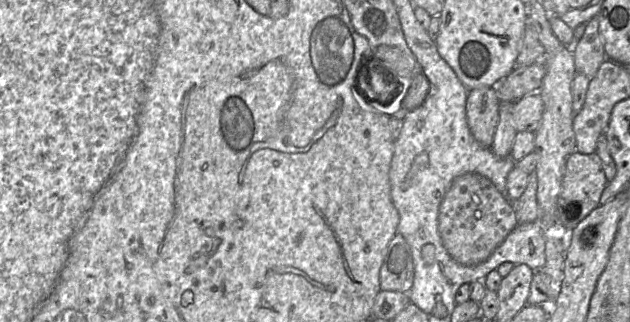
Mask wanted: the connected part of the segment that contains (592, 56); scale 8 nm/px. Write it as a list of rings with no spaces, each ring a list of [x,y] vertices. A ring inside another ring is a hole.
[[[597,16],[587,22],[582,37],[575,40],[572,53],[577,72],[590,78],[596,74],[600,65],[607,59]]]

